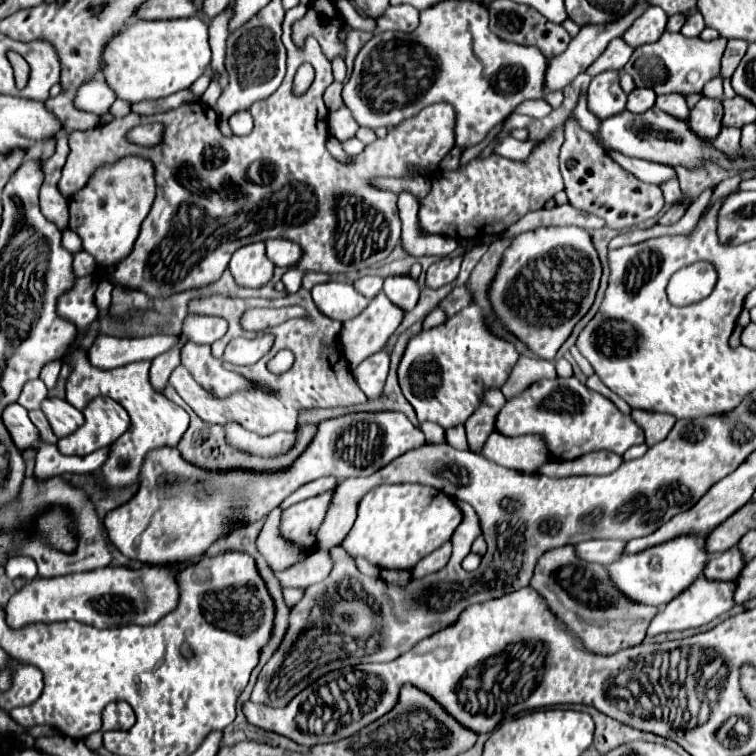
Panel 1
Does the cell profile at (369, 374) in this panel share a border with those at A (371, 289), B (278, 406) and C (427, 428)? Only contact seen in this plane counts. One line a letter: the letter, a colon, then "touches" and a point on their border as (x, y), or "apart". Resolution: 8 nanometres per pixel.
A: apart
B: touches (358, 384)
C: apart

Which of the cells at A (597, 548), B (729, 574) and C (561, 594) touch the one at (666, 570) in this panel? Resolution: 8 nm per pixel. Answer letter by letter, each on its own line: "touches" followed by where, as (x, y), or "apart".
A: touches (616, 560)
B: touches (706, 564)
C: touches (625, 594)

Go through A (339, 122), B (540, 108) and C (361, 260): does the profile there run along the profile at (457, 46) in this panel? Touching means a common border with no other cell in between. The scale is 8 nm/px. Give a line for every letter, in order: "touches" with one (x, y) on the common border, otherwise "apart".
A: touches (351, 115)
B: touches (531, 99)
C: touches (426, 106)

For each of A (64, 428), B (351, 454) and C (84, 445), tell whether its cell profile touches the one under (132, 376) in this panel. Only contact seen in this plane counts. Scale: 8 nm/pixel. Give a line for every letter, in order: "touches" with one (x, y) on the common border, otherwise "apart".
A: touches (73, 406)
B: touches (147, 453)
C: touches (120, 405)

